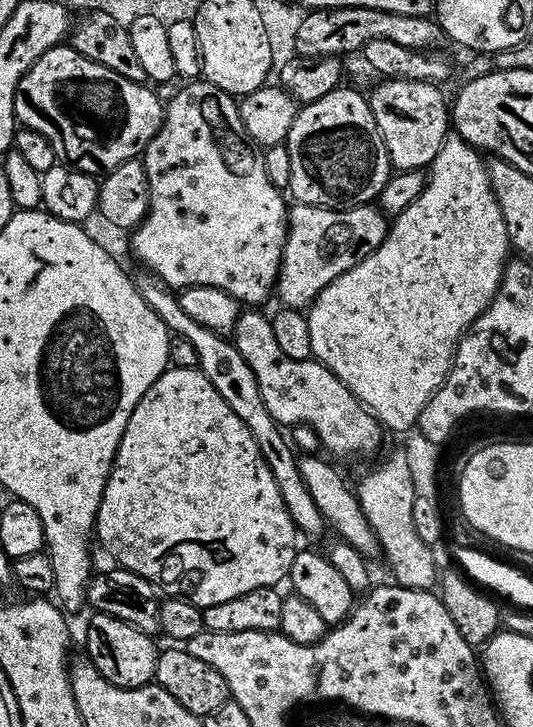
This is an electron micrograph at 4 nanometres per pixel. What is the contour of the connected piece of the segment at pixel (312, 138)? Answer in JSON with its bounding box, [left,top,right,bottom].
[286,86,390,208]

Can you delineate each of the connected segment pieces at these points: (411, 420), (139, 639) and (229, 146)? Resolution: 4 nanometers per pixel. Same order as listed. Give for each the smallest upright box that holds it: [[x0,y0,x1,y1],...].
[[307,134,508,431],[84,612,158,688],[131,78,289,306]]

